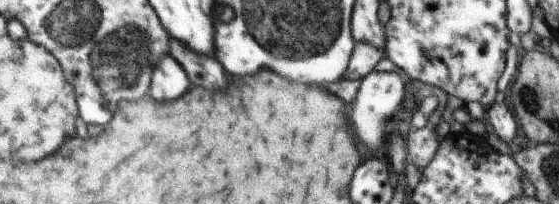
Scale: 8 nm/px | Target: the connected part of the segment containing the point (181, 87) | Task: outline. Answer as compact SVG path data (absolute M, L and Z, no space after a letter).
M169 53L159 61L153 71L151 97L155 101L177 99L189 89L189 85L191 83L187 73L183 71L183 66Z

